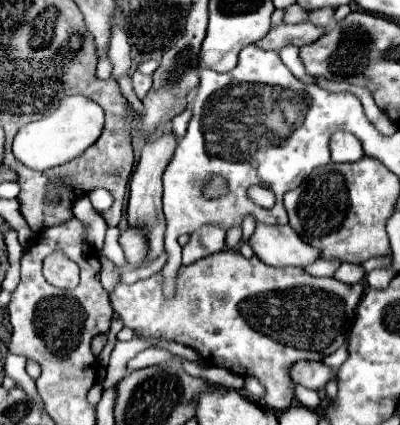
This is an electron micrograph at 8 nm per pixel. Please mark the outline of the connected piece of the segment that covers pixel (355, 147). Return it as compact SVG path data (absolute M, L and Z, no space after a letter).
M337 130L331 134L329 148L331 148L331 162L357 162L365 154L359 138L345 130Z

